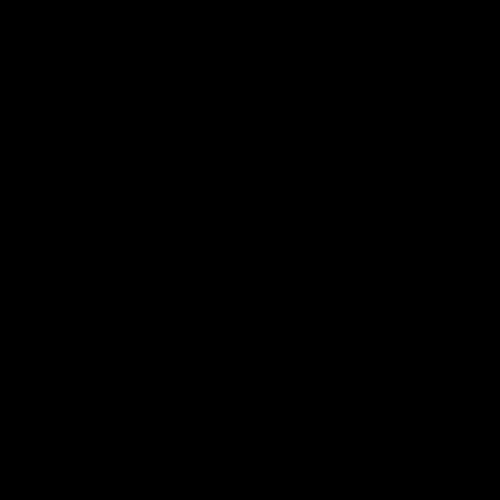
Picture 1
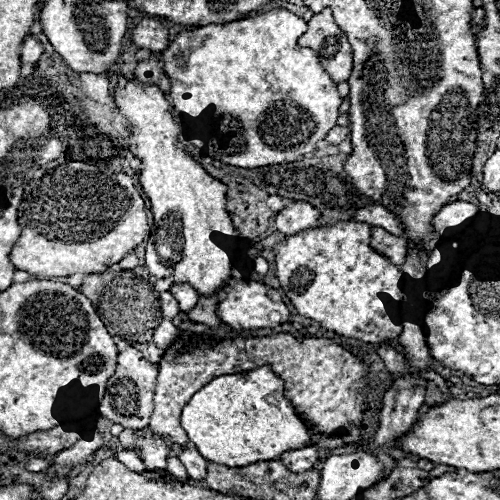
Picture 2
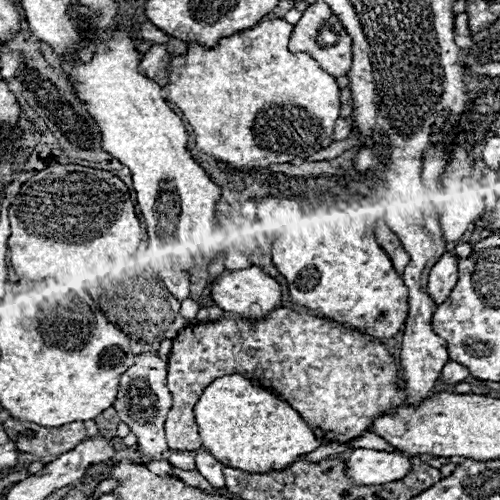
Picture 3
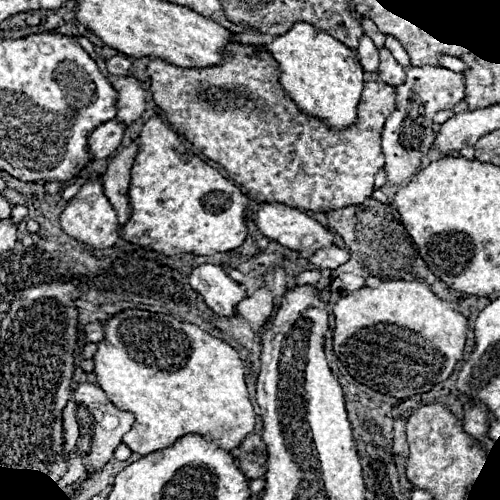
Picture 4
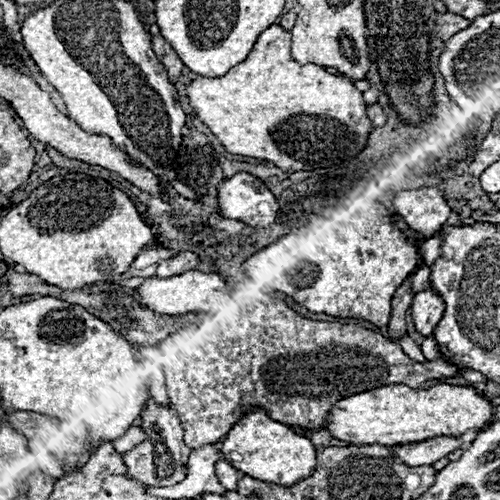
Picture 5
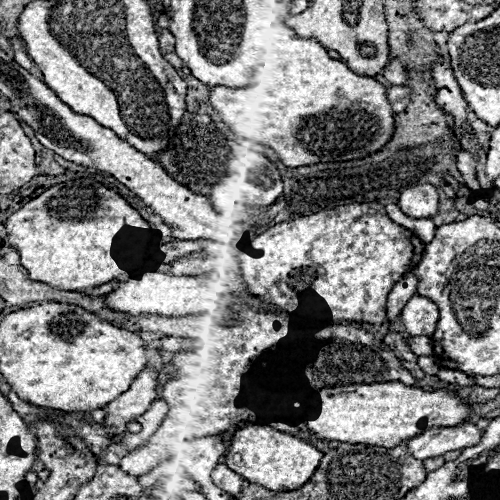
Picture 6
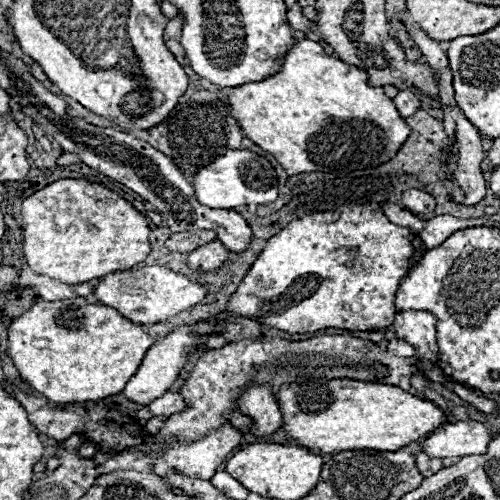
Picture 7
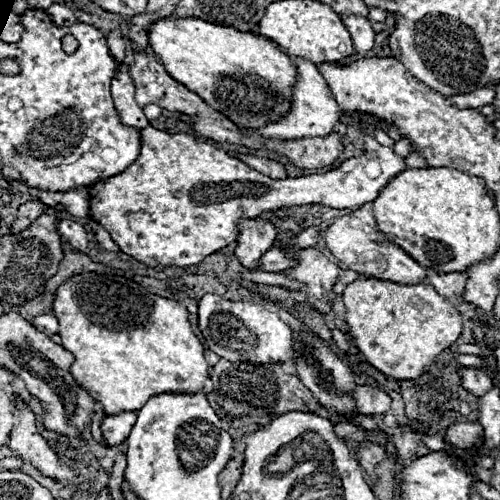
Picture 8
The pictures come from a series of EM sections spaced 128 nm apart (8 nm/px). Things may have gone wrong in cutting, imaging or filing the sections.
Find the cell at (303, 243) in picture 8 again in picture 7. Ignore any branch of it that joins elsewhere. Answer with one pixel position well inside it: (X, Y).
(205, 259)

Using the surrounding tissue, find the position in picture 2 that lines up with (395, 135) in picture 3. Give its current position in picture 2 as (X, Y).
(402, 133)

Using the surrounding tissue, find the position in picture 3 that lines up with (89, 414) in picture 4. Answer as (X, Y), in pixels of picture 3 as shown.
(333, 40)

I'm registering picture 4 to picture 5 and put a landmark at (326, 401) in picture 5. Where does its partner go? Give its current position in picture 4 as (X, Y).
(243, 79)

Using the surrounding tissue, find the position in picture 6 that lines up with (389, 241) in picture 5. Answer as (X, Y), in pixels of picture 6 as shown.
(383, 241)

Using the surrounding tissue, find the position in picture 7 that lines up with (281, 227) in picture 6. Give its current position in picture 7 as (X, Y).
(280, 233)

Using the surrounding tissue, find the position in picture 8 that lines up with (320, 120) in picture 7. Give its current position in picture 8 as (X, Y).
(137, 345)

